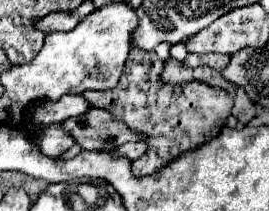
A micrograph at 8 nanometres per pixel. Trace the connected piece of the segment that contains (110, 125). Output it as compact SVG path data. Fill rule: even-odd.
M89 108L81 118L61 122L63 128L75 138L83 150L109 150L131 140L141 140L145 134L131 132L111 112L101 108Z

